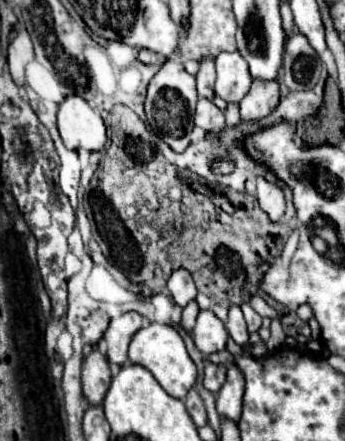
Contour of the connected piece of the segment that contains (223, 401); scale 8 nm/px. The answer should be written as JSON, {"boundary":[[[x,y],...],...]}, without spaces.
{"boundary":[[[228,363],[228,377],[226,383],[222,385],[222,389],[218,391],[218,413],[226,419],[238,421],[238,415],[242,415],[242,391],[244,391],[244,383],[242,383],[242,371]]]}

